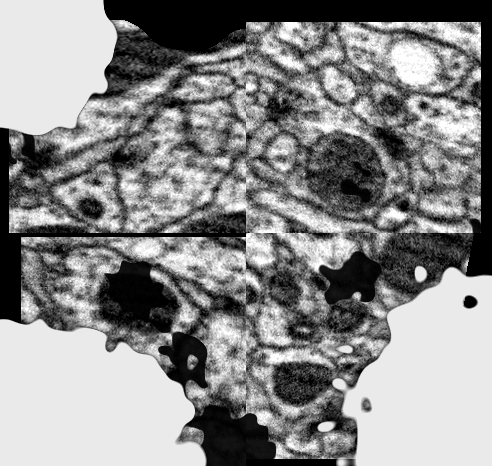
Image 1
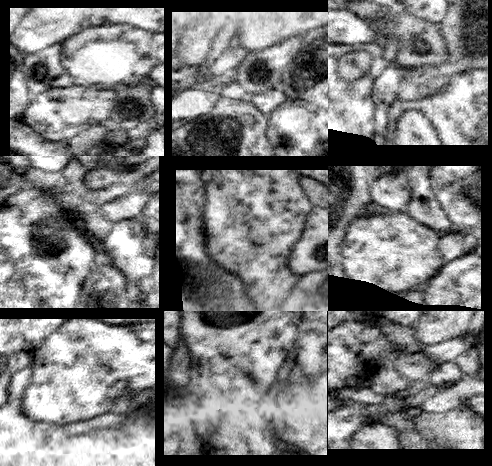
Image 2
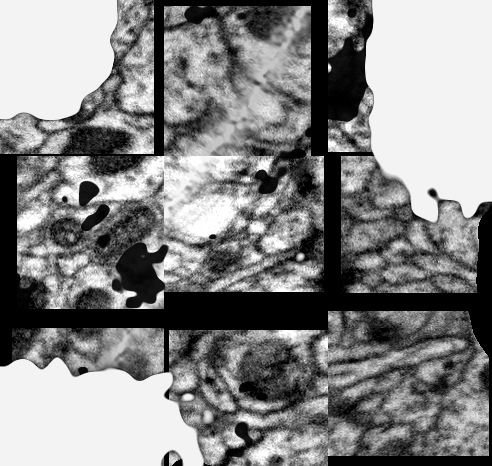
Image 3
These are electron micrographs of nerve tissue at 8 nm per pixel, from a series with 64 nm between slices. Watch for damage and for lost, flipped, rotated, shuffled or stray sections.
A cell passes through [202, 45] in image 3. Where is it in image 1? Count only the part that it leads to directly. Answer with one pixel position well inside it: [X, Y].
[230, 361]

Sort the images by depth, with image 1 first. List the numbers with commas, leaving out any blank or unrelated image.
1, 3, 2

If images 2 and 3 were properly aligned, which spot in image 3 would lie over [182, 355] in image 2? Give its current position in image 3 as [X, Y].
[242, 73]

